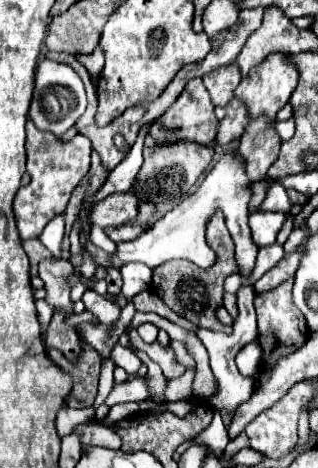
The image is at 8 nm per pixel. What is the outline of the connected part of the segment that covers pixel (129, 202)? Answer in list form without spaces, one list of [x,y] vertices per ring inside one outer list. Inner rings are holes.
[[[129,192],[111,194],[91,208],[91,222],[101,228],[123,226],[127,222],[133,222],[133,218],[137,218],[137,206],[139,206],[137,198]]]

